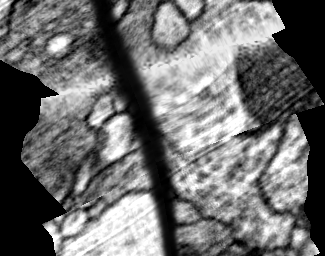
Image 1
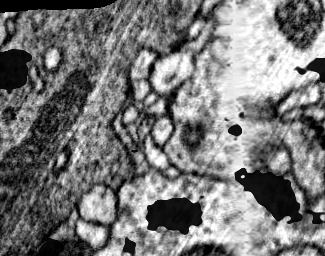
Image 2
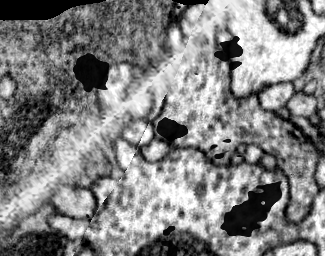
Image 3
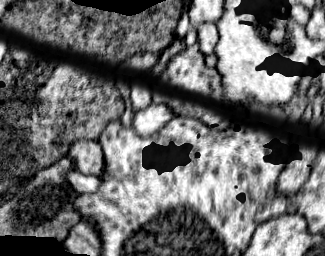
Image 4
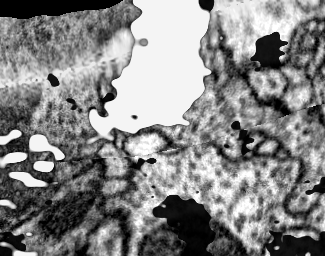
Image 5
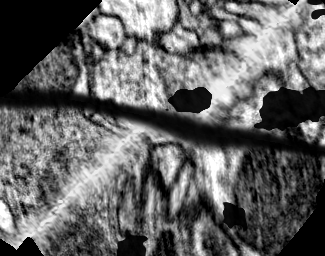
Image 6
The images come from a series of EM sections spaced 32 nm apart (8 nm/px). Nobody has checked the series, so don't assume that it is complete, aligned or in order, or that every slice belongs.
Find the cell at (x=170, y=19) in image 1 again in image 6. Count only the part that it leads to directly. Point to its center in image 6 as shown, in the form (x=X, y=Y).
(x=167, y=160)

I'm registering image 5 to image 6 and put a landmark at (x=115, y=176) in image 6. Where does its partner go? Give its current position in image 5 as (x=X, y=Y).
(x=60, y=138)

